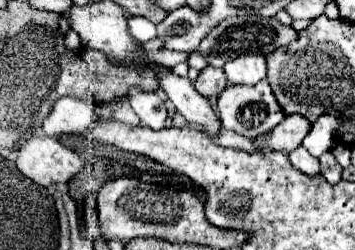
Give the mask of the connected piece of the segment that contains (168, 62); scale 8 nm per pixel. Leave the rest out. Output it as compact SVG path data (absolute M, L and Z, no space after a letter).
M161 48L157 52L145 52L145 54L153 62L163 64L163 66L169 66L169 68L175 66L175 64L179 64L179 62L187 62L187 58L189 58L187 52L171 52L171 50L165 50L165 48Z

